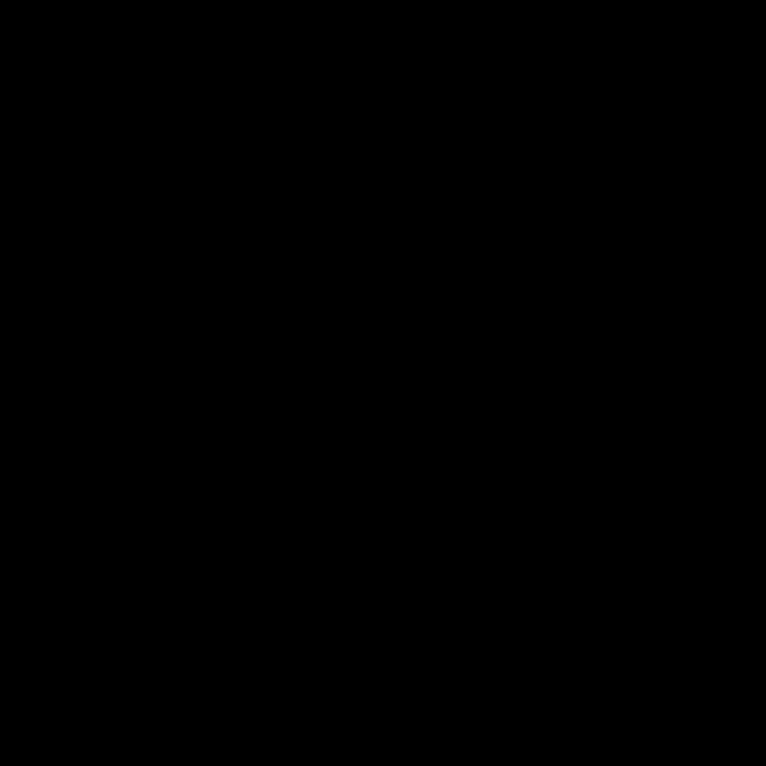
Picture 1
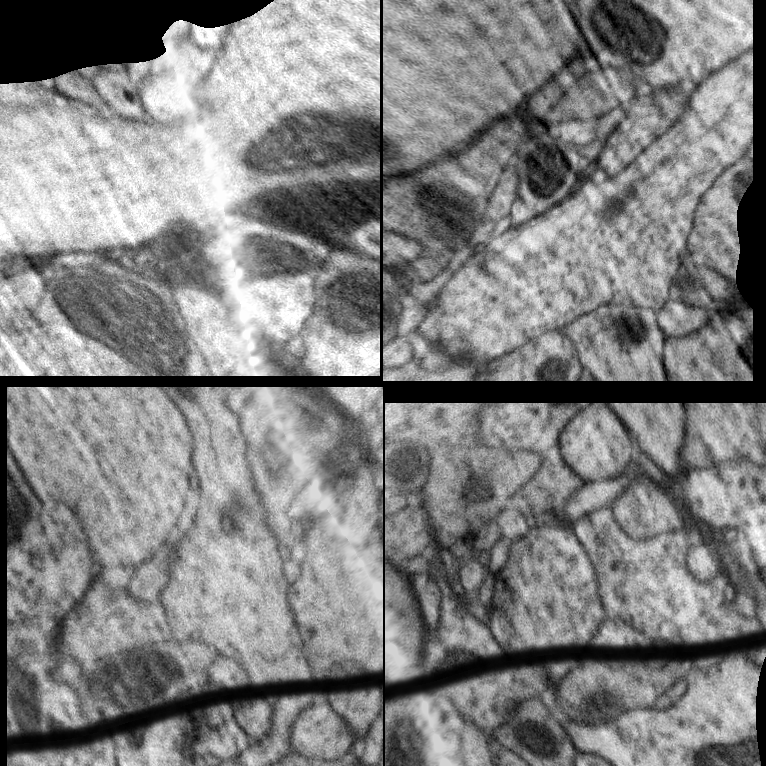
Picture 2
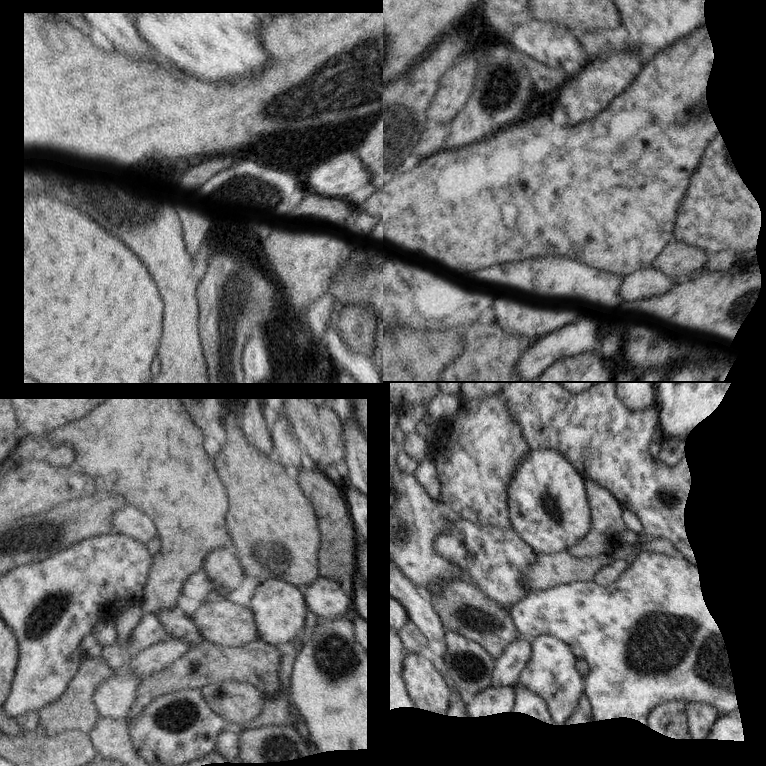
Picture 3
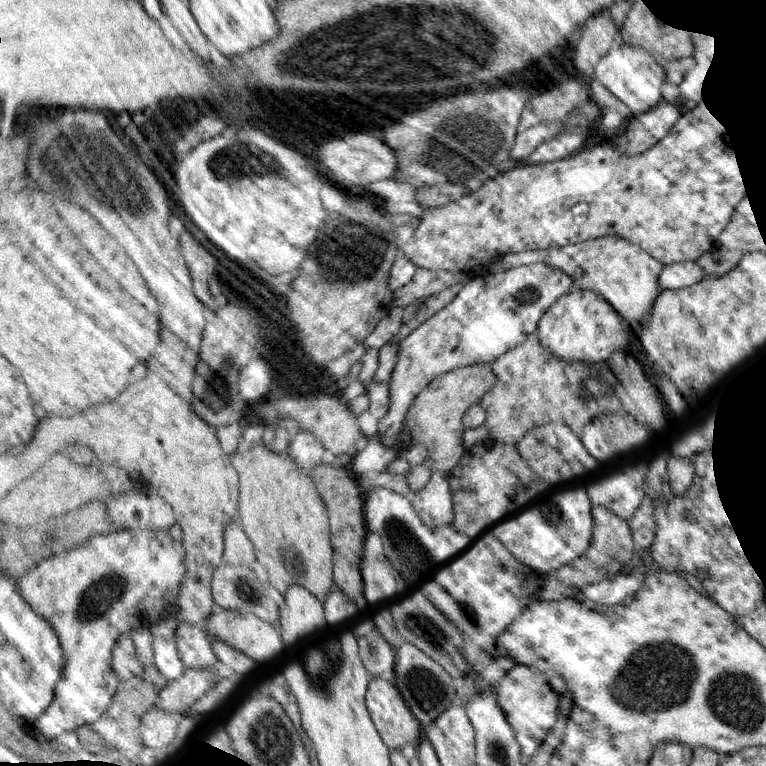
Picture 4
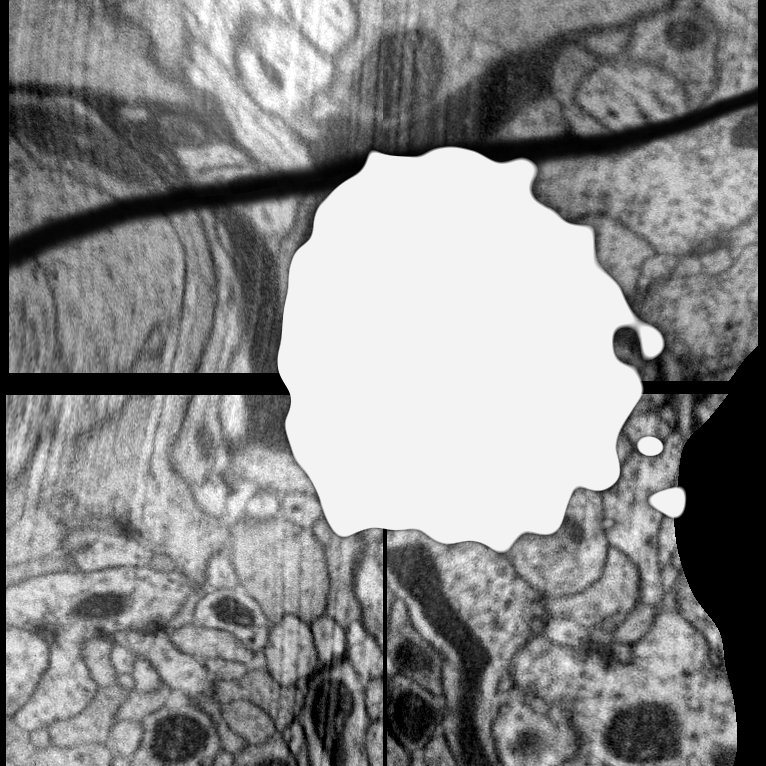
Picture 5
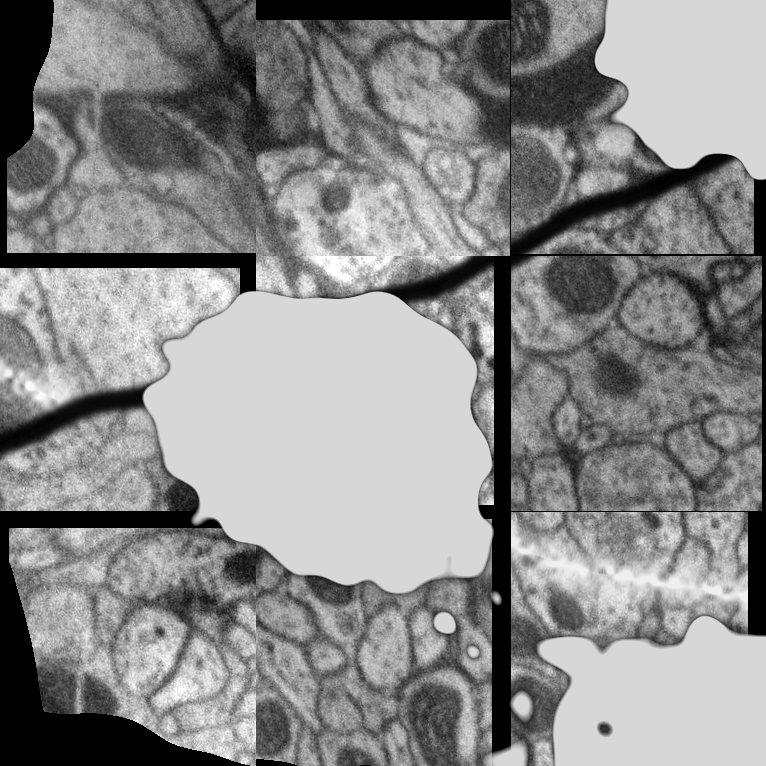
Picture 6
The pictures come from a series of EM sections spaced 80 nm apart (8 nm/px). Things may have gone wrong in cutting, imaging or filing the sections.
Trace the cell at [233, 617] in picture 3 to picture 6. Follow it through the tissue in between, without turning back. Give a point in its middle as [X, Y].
[283, 615]

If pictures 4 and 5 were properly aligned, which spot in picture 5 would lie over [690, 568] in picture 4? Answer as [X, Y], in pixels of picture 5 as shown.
[699, 617]

